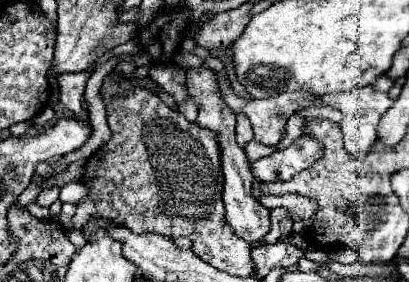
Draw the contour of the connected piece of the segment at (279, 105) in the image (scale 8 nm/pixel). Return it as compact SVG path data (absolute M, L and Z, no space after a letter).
M220 72L218 74L218 80L220 80L220 92L222 92L222 98L228 102L228 106L238 114L238 112L244 112L250 122L252 122L252 128L254 128L254 140L262 142L262 144L278 144L284 134L286 134L286 122L292 114L308 108L308 106L322 106L322 100L320 96L316 94L308 94L308 92L296 92L296 94L278 94L274 98L268 98L268 100L246 100L242 96L236 96L234 90L228 86L226 82L226 74Z

